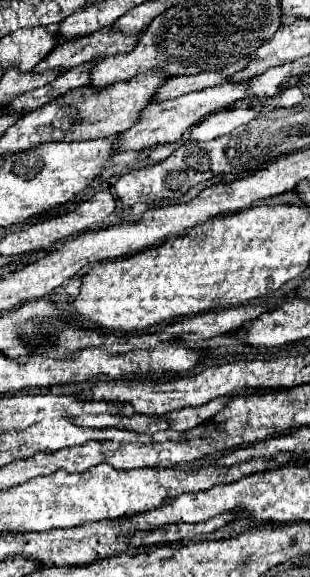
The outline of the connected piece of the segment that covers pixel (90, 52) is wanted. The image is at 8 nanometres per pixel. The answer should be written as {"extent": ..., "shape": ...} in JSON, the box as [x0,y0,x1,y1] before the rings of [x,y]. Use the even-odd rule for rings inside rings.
{"extent":[31,28,139,74],"shape":[[[103,28],[95,34],[59,42],[47,58],[43,58],[31,72],[43,74],[47,70],[69,70],[73,66],[81,66],[87,62],[99,62],[109,56],[125,54],[135,46],[135,38],[139,34],[115,34],[111,28]]]}

